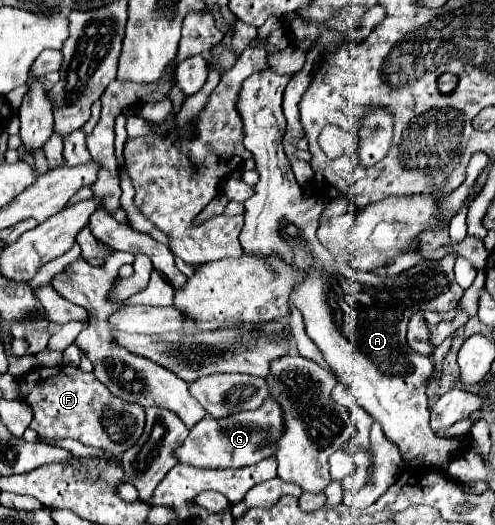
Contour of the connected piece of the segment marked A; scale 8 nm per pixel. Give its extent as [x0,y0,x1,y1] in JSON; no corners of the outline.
[238,69,466,471]

